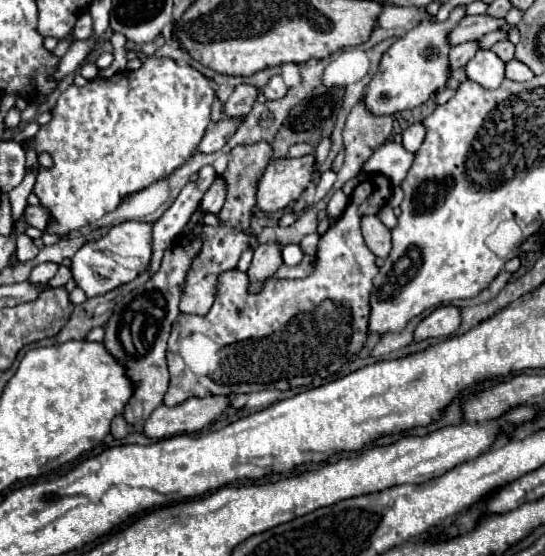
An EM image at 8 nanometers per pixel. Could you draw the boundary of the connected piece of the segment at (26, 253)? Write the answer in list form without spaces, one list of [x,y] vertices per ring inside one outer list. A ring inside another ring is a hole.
[[[17,234],[17,258],[19,262],[29,262],[37,256],[39,248],[33,246],[33,240],[25,234]]]

